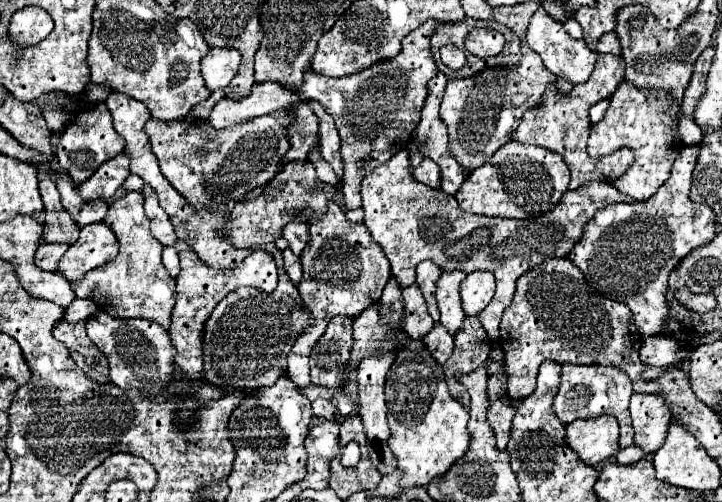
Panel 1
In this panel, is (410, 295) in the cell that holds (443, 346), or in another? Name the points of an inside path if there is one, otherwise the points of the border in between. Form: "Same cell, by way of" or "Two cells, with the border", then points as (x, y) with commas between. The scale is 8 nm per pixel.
Two cells, with the border (422, 339), (428, 333), (432, 332), (432, 329), (435, 327), (436, 323)

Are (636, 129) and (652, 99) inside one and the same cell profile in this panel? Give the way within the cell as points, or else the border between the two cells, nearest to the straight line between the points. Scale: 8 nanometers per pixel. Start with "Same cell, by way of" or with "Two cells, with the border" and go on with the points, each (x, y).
Same cell, by way of (647, 117)

